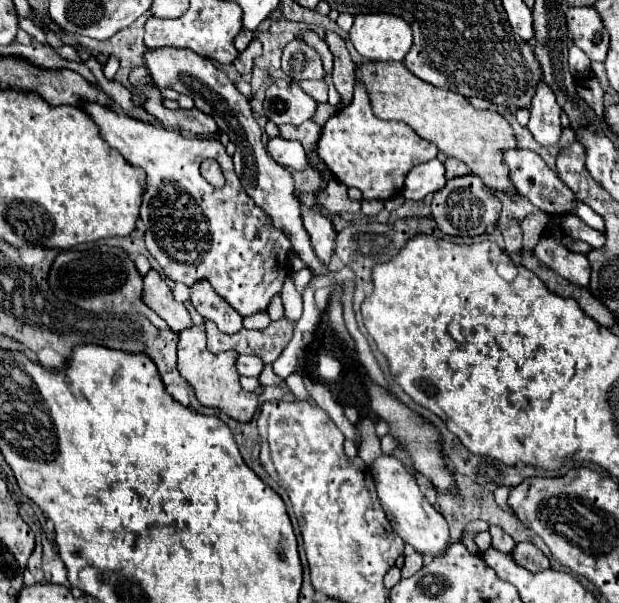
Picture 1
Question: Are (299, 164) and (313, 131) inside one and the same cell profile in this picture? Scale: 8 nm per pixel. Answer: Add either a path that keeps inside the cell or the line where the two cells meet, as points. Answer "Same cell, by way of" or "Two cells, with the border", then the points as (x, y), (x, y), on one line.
Two cells, with the border (280, 135), (283, 138), (286, 138), (287, 140), (298, 140), (304, 146), (304, 151), (307, 155)

